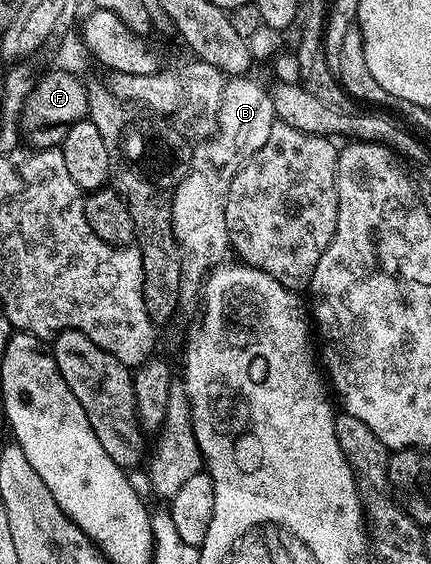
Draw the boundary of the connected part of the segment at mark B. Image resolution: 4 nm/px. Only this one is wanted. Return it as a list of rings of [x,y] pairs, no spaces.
[[[245,74],[242,76],[230,76],[224,81],[224,89],[222,90],[222,102],[218,110],[218,118],[216,119],[216,131],[208,137],[207,140],[201,140],[193,147],[192,160],[188,164],[188,173],[182,178],[182,182],[178,186],[178,190],[172,199],[172,229],[176,235],[176,239],[180,241],[180,255],[184,262],[184,278],[183,283],[199,285],[202,280],[202,274],[209,270],[225,263],[230,256],[230,245],[228,243],[228,231],[226,230],[226,194],[230,190],[230,182],[234,182],[234,178],[238,174],[238,170],[243,164],[251,158],[255,152],[262,150],[262,146],[266,146],[266,138],[270,138],[270,130],[278,123],[276,119],[276,111],[274,110],[274,102],[272,101],[272,93],[267,87],[263,88],[258,81],[255,80],[255,75]]]

